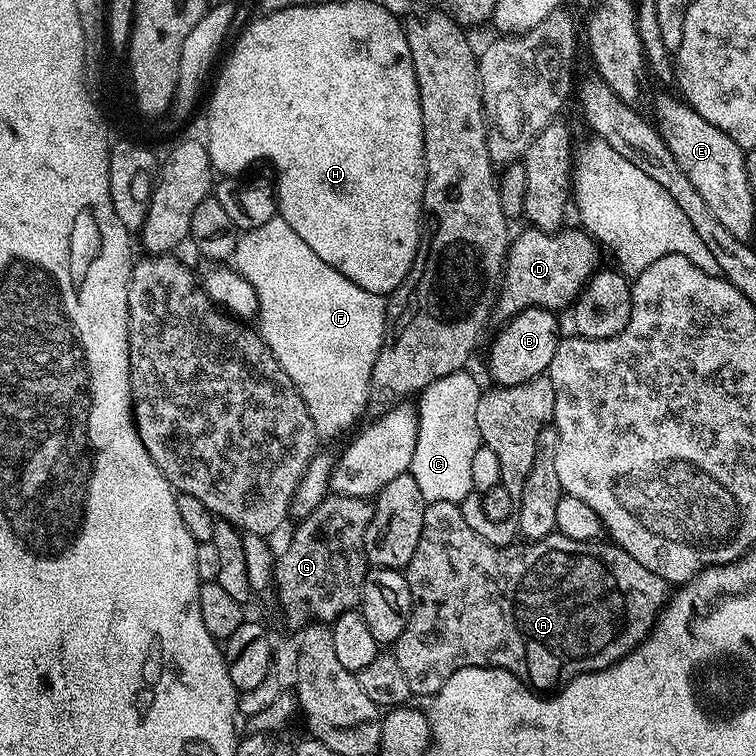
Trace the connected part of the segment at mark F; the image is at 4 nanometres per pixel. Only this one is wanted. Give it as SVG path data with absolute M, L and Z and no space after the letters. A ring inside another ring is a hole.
M279 215L270 218L270 222L265 222L263 226L247 229L237 239L234 267L242 278L246 278L246 282L250 282L250 286L254 286L258 298L260 337L264 339L266 346L274 354L274 358L278 358L278 366L282 366L282 370L286 370L286 374L290 378L290 382L294 382L298 394L302 394L302 402L306 402L306 410L310 410L310 418L314 418L317 437L340 436L347 428L355 429L361 423L360 415L370 408L372 371L374 362L384 345L384 330L388 326L388 305L385 297L374 294L370 290L362 290L362 286L350 282L350 278L343 276L338 270L334 270L334 266L322 262L322 258L318 258L318 254L314 254L314 250L310 250L310 246L306 246L306 242L302 242L302 238L298 238L298 234L294 234L294 230L290 230L288 223Z

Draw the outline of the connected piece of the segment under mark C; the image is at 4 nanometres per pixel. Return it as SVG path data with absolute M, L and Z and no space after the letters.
M466 370L436 379L419 393L418 441L415 443L411 473L425 503L460 503L471 493L471 462L481 446L477 408L482 386Z

